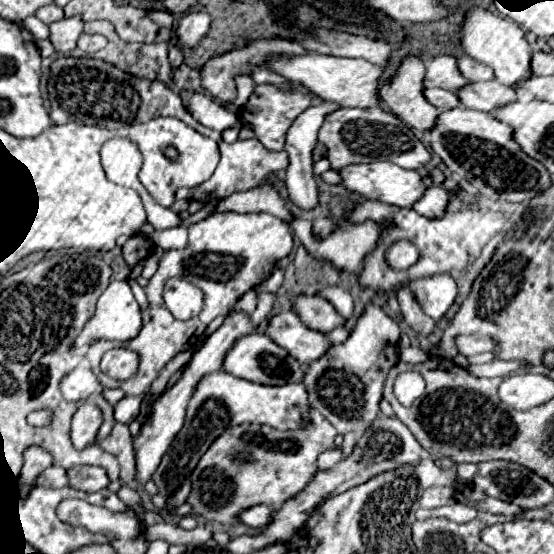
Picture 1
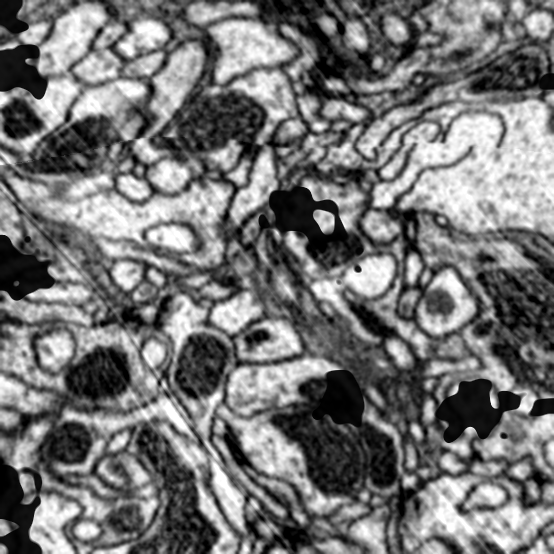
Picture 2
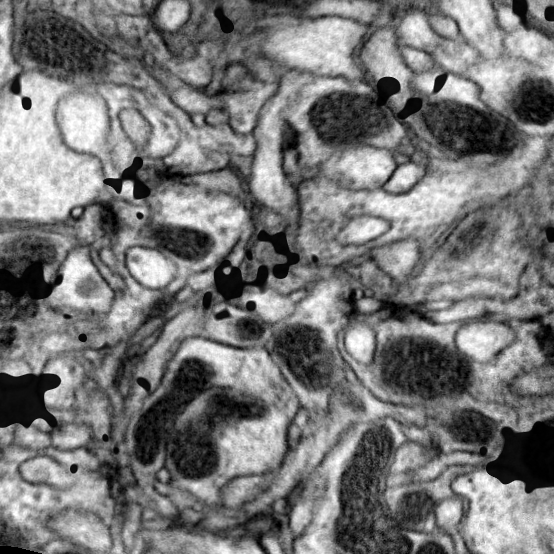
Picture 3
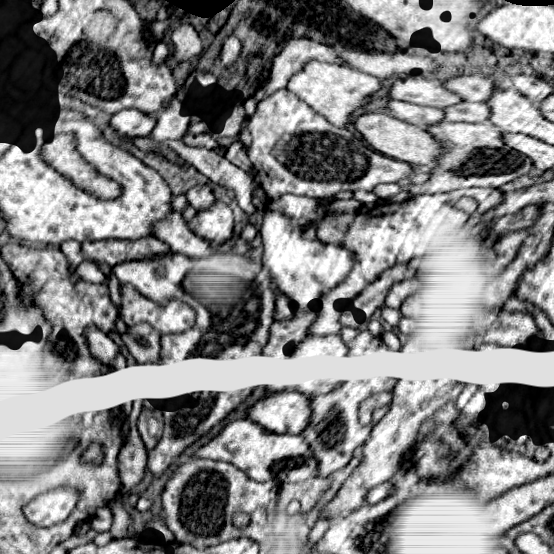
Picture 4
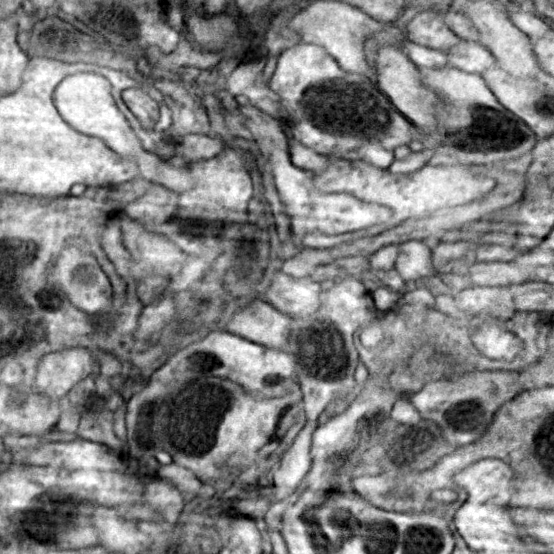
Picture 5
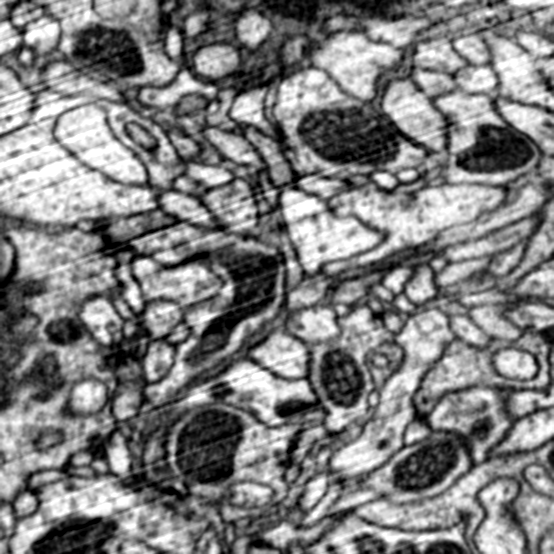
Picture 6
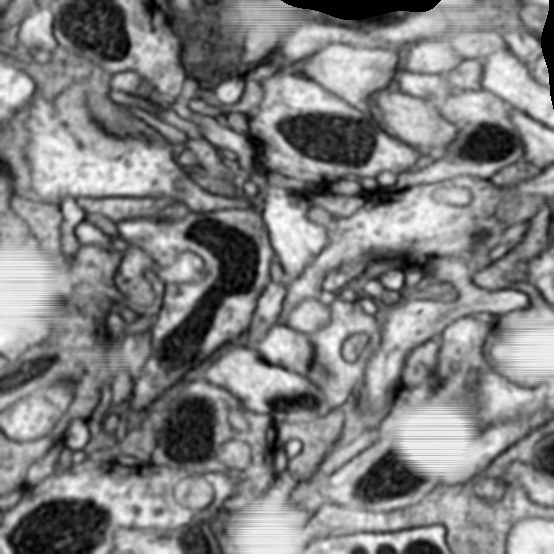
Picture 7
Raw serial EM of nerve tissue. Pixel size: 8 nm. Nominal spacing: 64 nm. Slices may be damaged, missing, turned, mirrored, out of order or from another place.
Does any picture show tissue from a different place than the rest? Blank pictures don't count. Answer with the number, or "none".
none

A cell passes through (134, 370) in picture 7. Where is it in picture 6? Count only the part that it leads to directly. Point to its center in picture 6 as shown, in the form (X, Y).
(160, 357)

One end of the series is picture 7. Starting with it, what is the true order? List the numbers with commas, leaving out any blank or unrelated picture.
7, 4, 6, 5, 2, 3, 1

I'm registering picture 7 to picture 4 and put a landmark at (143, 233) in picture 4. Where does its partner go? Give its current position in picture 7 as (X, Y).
(148, 188)

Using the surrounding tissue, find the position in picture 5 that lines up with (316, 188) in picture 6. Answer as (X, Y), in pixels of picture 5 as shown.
(311, 164)

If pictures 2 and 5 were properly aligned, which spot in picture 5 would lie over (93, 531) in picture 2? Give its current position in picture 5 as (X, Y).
(435, 499)

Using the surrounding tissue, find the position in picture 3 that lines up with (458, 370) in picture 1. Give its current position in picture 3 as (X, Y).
(413, 317)

